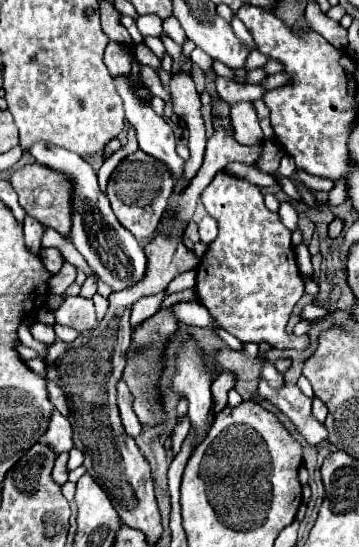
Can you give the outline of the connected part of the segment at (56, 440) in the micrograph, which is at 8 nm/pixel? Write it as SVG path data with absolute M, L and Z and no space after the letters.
M51 411L51 419L49 419L49 427L45 431L45 435L41 437L41 443L51 445L51 449L55 449L55 455L63 453L63 451L71 451L73 449L73 429L71 423L67 421L67 417L63 417L59 411Z

